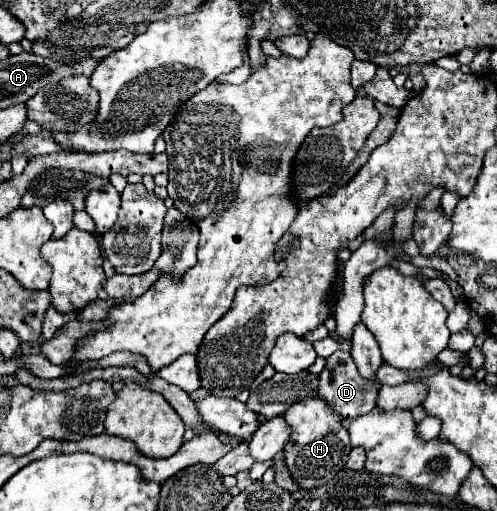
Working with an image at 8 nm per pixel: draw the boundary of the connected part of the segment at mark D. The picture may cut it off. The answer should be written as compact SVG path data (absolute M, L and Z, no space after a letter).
M335 351L325 359L325 369L321 371L321 383L317 395L325 399L325 403L343 419L353 419L359 415L367 415L375 407L377 399L377 387L369 379L363 379L347 351Z

